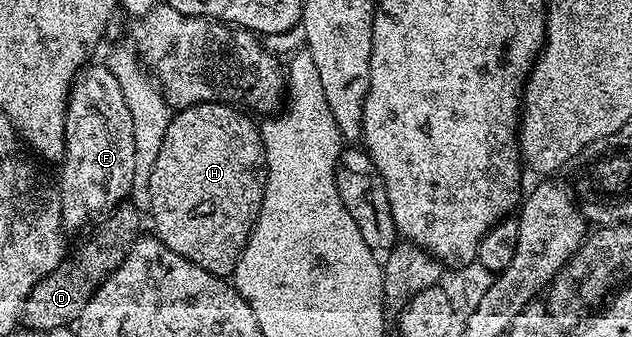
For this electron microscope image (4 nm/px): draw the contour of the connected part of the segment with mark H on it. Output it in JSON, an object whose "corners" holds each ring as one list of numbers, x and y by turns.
{"corners":[[195,103,191,107,176,110,170,116,170,123,168,128,165,129,165,137,161,143,160,153,157,154,157,161,154,162,152,172,149,173,148,191,152,201,149,219,155,222,154,234,166,247,173,249,173,253,193,261,193,265,201,265,201,269,205,269,209,273,224,277,230,276,234,272,237,261,249,241,251,231,255,228,255,222,259,216,261,201,267,184,267,158,263,148,263,138,259,132,260,124,258,122,254,123,250,118,254,119,250,114,240,110,238,106,229,103]]}

